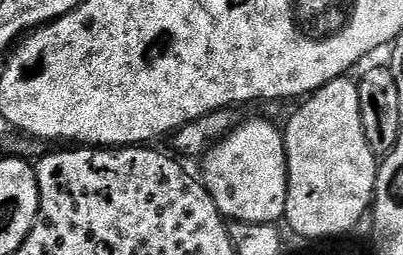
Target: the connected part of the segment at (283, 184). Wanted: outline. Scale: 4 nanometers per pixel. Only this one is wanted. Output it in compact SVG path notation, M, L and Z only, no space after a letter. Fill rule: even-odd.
M249 118L246 122L244 119L226 138L219 140L206 151L201 164L202 175L200 174L200 177L203 179L203 185L226 219L235 222L251 222L254 226L277 224L284 219L289 191L285 136L278 127L276 130L267 119Z

